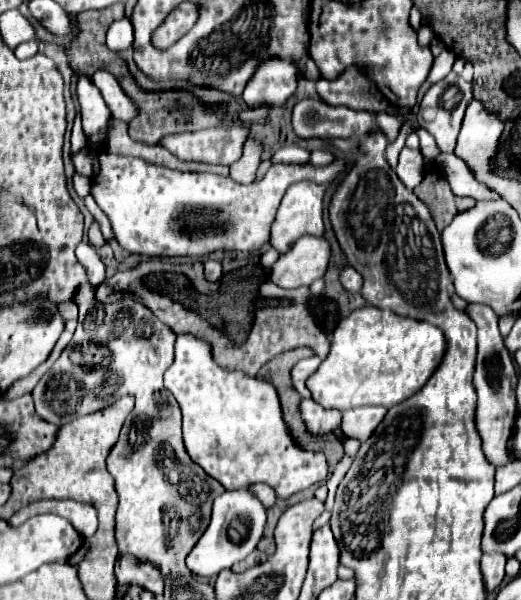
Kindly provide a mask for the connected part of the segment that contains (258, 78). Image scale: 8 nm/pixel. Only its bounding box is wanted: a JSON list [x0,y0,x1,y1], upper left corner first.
[244,60,296,108]

